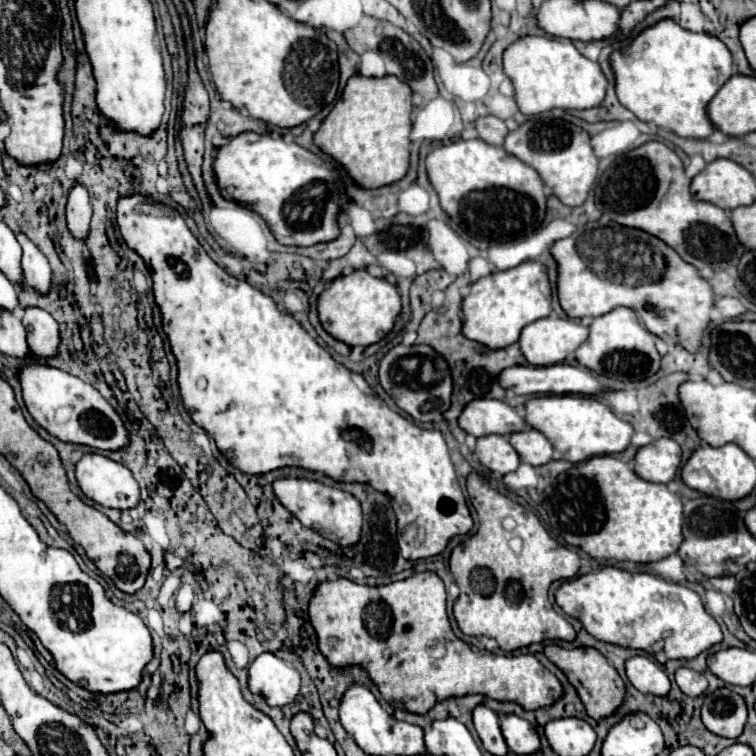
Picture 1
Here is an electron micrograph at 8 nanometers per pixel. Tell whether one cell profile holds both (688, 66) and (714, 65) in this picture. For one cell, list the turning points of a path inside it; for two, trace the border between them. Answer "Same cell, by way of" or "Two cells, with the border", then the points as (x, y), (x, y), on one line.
Same cell, by way of (708, 62)

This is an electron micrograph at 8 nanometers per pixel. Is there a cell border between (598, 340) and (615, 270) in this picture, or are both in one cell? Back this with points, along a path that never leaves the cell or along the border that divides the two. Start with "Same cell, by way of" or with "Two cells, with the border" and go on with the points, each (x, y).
Two cells, with the border (594, 319), (611, 312), (614, 308), (626, 307), (631, 308), (636, 313), (642, 324)

